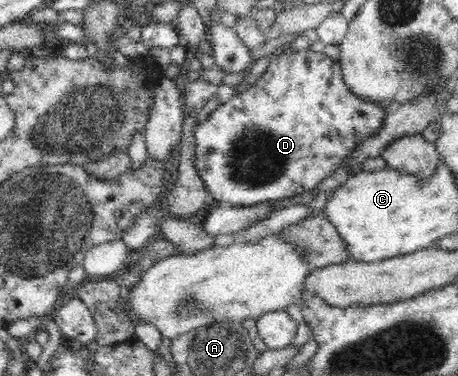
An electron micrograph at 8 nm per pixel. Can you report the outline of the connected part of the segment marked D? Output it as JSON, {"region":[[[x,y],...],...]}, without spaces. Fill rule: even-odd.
{"region":[[[311,49],[301,51],[280,50],[270,57],[270,63],[265,72],[257,82],[240,94],[233,97],[209,115],[206,120],[197,123],[194,129],[195,136],[195,166],[199,170],[199,175],[211,192],[211,197],[215,203],[220,206],[255,206],[269,200],[285,199],[293,195],[301,195],[306,191],[311,191],[316,185],[321,183],[325,177],[330,176],[338,167],[341,167],[342,161],[357,147],[362,141],[369,139],[369,136],[375,135],[376,131],[383,125],[386,113],[391,111],[387,107],[381,107],[378,103],[371,103],[364,99],[359,99],[354,93],[351,93],[341,73],[341,64],[334,59],[329,58],[324,52],[315,52]]]}

